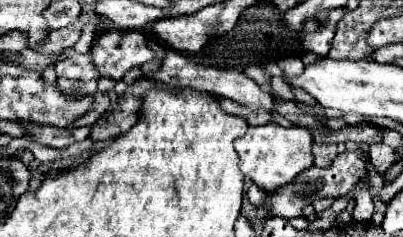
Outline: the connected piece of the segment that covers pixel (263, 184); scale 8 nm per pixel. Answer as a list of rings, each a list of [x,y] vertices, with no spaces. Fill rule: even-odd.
[[[278,124],[250,126],[248,132],[234,142],[234,148],[240,154],[240,170],[262,190],[274,190],[274,186],[282,186],[290,182],[290,178],[296,178],[302,170],[310,168],[314,162],[310,146],[312,134],[308,128],[282,128]]]

